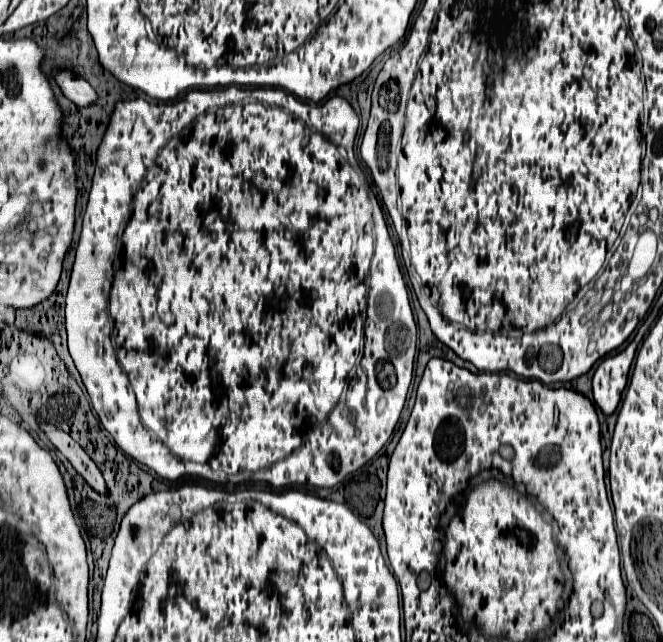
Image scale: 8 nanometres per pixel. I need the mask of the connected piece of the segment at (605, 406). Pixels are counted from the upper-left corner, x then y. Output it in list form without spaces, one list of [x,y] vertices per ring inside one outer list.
[[[644,338],[633,340],[618,354],[606,356],[592,378],[592,390],[594,390],[594,402],[604,414],[612,414],[620,402],[622,390],[628,382],[630,364],[634,360],[639,345]]]

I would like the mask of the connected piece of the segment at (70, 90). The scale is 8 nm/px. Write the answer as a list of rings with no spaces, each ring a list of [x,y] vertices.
[[[58,70],[54,74],[54,82],[60,86],[62,94],[76,106],[90,106],[96,100],[96,92],[92,90],[92,86],[70,70]]]

